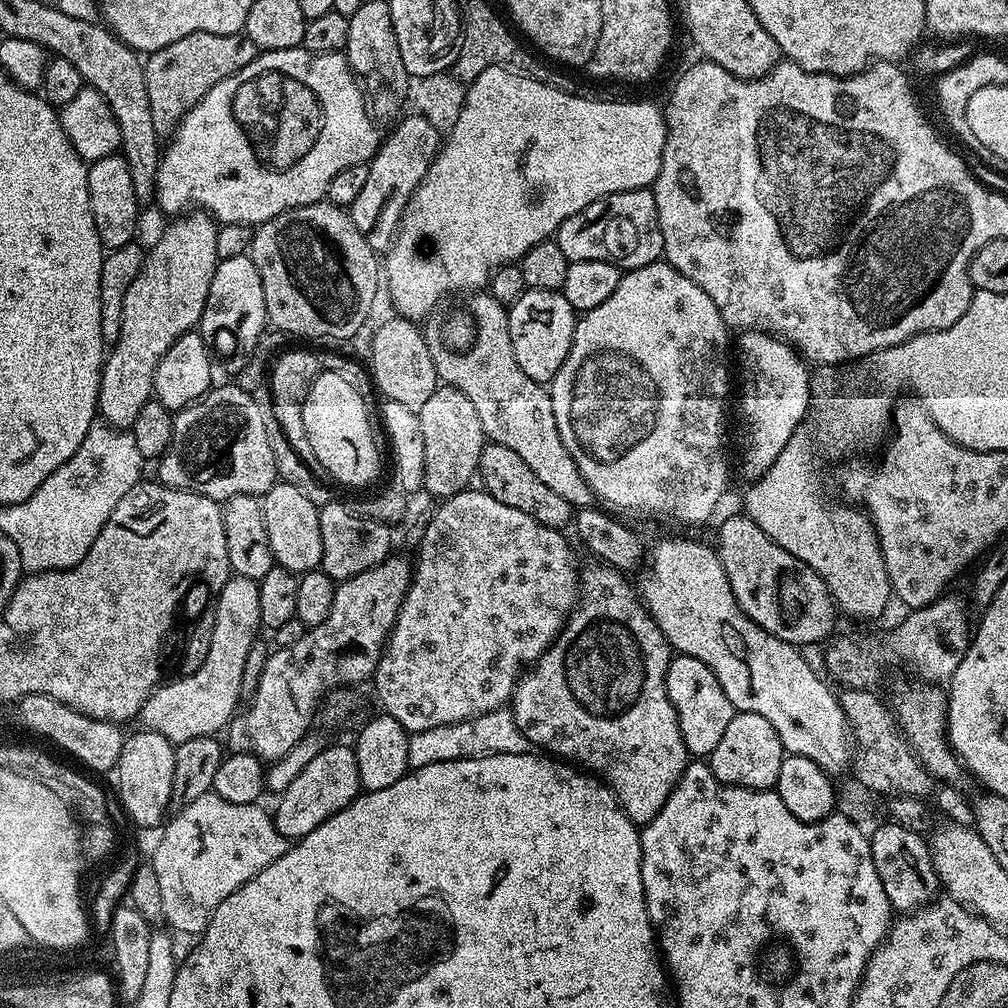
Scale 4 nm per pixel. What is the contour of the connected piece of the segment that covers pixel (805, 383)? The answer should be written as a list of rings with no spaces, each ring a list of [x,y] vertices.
[[[744,330],[740,336],[740,376],[738,372],[738,392],[740,388],[740,420],[744,423],[744,453],[740,456],[740,472],[745,481],[760,480],[778,462],[778,454],[786,450],[786,442],[794,433],[801,431],[804,415],[809,415],[813,403],[813,377],[808,377],[809,365],[805,363],[793,345],[769,336],[767,332]]]

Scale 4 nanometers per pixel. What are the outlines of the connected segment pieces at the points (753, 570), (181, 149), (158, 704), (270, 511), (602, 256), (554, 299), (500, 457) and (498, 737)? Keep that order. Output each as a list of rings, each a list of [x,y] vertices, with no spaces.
[[[747,514],[739,515],[721,522],[718,551],[740,609],[782,642],[805,646],[827,641],[837,631],[838,609],[823,578],[762,534]]]
[[[303,46],[274,50],[273,52],[261,51],[236,75],[222,78],[177,124],[168,140],[172,141],[169,144],[165,143],[162,148],[160,165],[156,175],[155,203],[160,204],[161,210],[169,212],[169,217],[172,218],[179,217],[189,210],[203,210],[221,225],[241,224],[247,226],[262,225],[270,218],[291,208],[319,204],[327,197],[330,178],[334,178],[334,174],[346,170],[346,166],[367,164],[379,152],[382,132],[372,125],[371,119],[373,120],[373,117],[370,115],[365,93],[362,91],[361,85],[354,79],[352,68],[348,65],[348,57],[343,52],[316,54],[307,52]]]
[[[229,575],[228,581],[215,593],[216,605],[214,605],[214,634],[210,638],[210,654],[206,654],[206,662],[198,666],[196,672],[181,675],[181,680],[172,680],[161,683],[152,697],[144,703],[144,709],[138,717],[139,723],[147,731],[157,732],[171,742],[178,745],[182,742],[190,742],[190,738],[202,738],[203,736],[216,736],[223,733],[228,727],[229,720],[236,715],[242,704],[240,691],[242,690],[242,669],[246,667],[246,654],[250,654],[250,646],[258,639],[258,633],[262,625],[258,614],[258,590],[257,581],[241,576]]]
[[[283,482],[273,484],[272,489],[265,492],[262,499],[266,534],[270,534],[273,561],[279,567],[297,574],[317,571],[322,562],[320,508],[314,502],[310,502],[310,498],[302,494],[302,490],[294,490],[294,486]]]
[[[651,187],[615,192],[606,198],[590,202],[590,206],[578,210],[578,214],[562,222],[554,239],[558,246],[562,246],[562,254],[566,254],[570,262],[573,260],[610,262],[621,270],[653,264],[664,255],[662,230]]]
[[[529,288],[508,308],[510,342],[514,346],[514,362],[534,382],[551,385],[552,379],[562,370],[566,354],[574,342],[578,313],[566,302],[563,291]]]
[[[485,443],[480,455],[478,480],[484,483],[481,484],[483,491],[498,498],[498,502],[514,506],[514,510],[522,510],[522,514],[530,514],[530,518],[542,522],[542,526],[564,530],[567,524],[569,527],[573,523],[572,504],[566,502],[566,498],[561,498],[555,490],[550,490],[550,486],[544,485],[540,479],[534,478],[534,470],[530,470],[530,466],[526,466],[526,462],[522,462],[522,458],[518,458],[518,454],[506,446]]]
[[[502,707],[469,720],[411,733],[408,738],[408,766],[415,770],[422,766],[434,766],[434,762],[465,760],[475,756],[526,754],[532,752],[533,748],[530,738],[526,738],[526,734],[518,730],[518,722],[514,722],[511,711]]]

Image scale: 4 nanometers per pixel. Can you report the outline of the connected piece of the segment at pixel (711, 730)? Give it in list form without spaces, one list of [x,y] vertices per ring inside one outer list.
[[[673,655],[666,670],[666,694],[678,714],[678,726],[688,747],[689,757],[711,757],[714,746],[718,746],[722,733],[726,731],[726,726],[730,726],[730,718],[734,718],[737,713],[730,698],[726,698],[726,690],[718,686],[714,670],[710,670],[706,662],[698,662],[698,658]]]

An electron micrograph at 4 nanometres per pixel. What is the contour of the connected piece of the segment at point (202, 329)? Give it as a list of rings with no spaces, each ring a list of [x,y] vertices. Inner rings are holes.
[[[251,255],[220,260],[198,325],[200,337],[215,351],[217,348],[220,352],[232,352],[237,348],[240,352],[251,354],[268,327],[266,294],[262,294],[262,278],[258,278],[258,266],[254,266]]]

